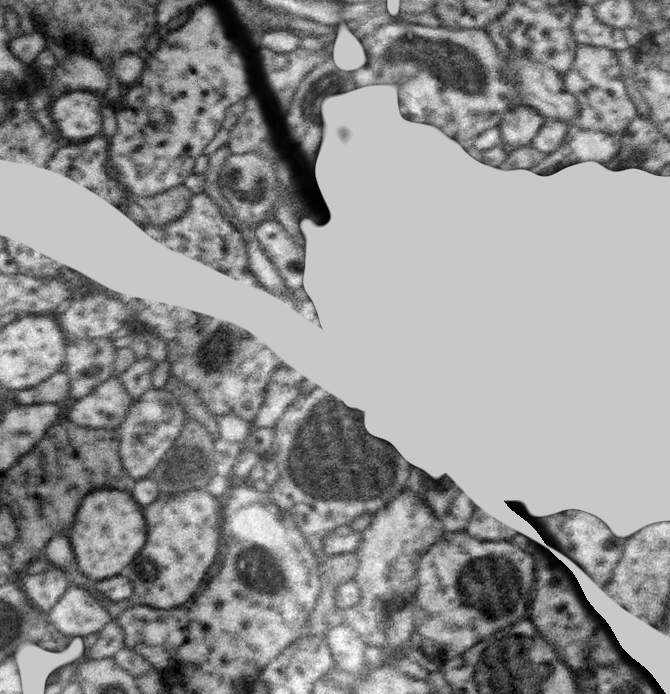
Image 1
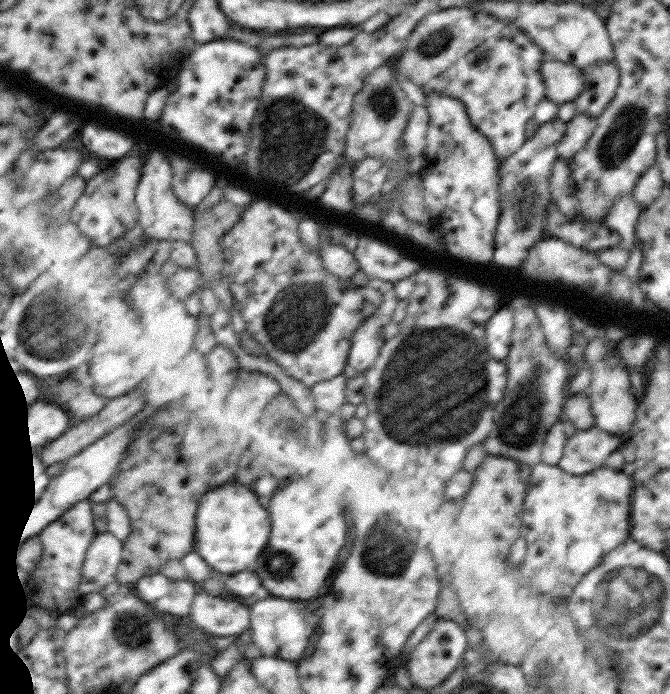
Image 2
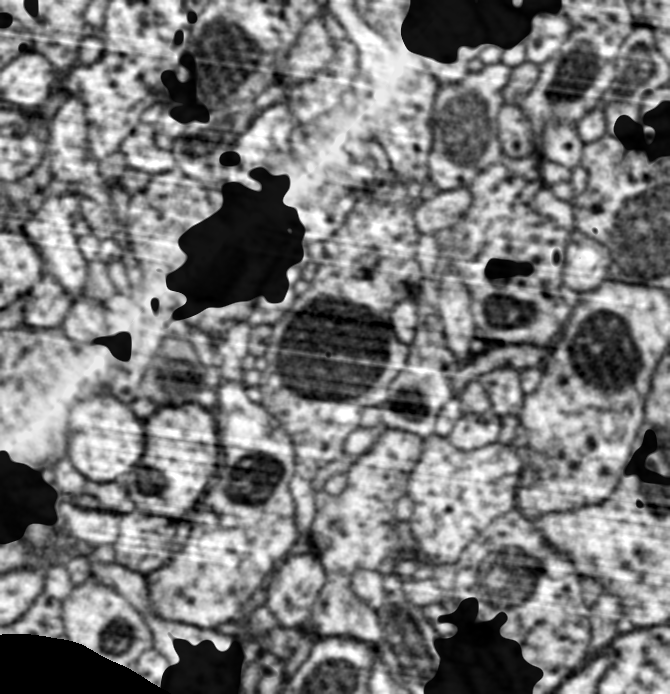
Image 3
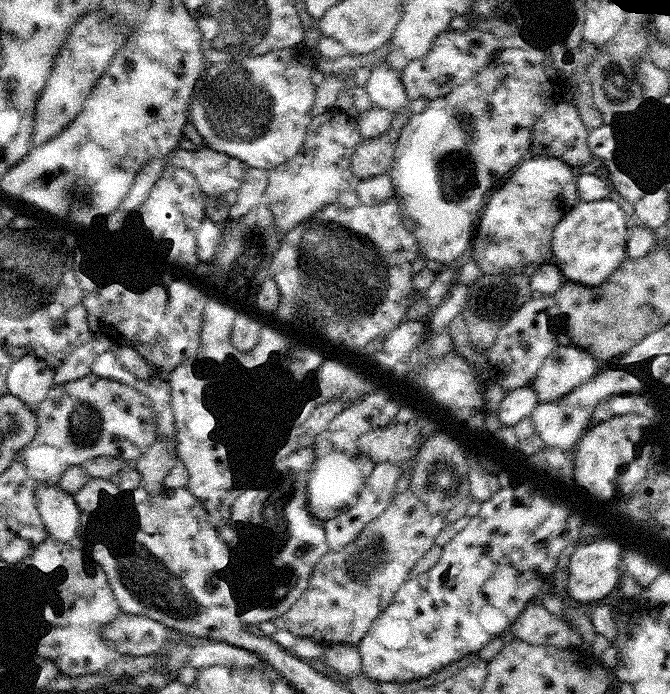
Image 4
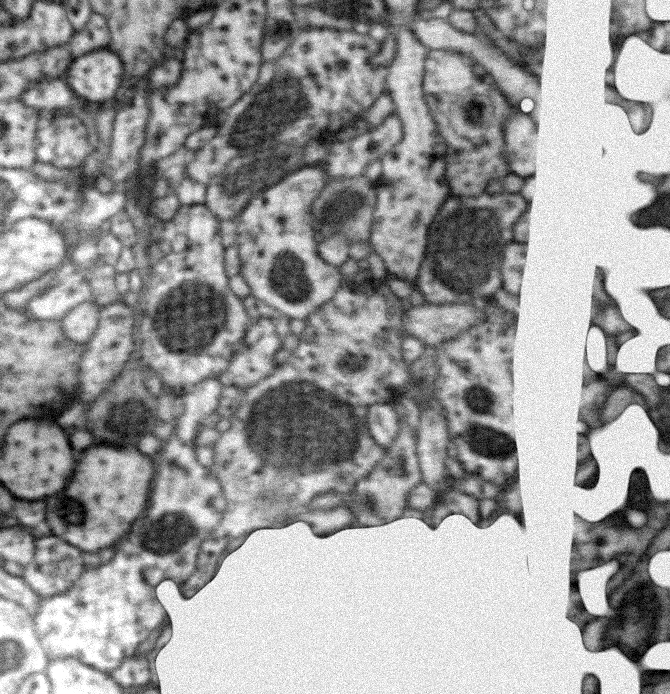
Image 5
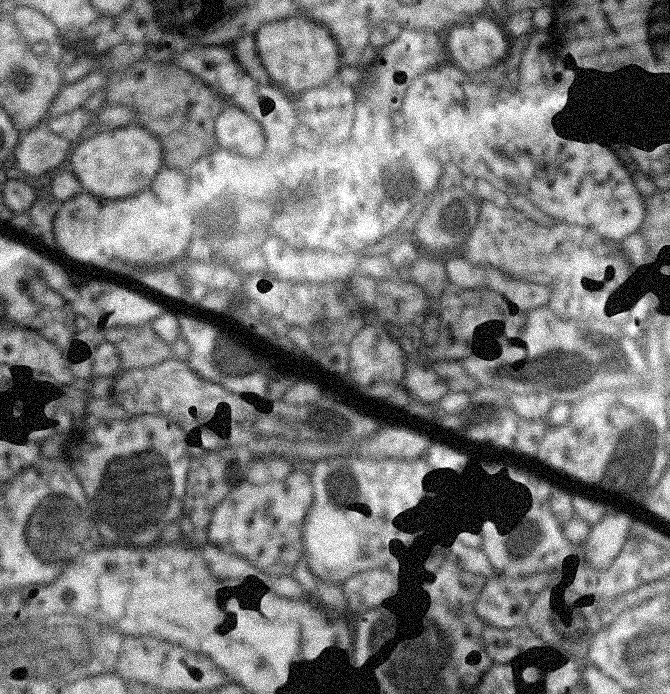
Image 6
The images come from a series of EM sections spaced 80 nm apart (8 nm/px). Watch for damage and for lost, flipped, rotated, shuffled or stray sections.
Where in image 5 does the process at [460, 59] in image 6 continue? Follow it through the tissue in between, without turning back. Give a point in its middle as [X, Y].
[97, 76]

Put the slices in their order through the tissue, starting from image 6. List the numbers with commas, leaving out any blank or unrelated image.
6, 4, 1, 2, 3, 5

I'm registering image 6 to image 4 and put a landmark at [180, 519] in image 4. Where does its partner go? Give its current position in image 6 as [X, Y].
[562, 459]

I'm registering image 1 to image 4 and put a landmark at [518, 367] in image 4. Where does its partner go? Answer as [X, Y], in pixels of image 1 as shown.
[148, 407]

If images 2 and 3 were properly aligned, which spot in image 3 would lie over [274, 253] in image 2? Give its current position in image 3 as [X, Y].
[176, 218]

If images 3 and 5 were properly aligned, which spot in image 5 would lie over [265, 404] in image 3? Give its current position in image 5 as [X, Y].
[211, 465]

